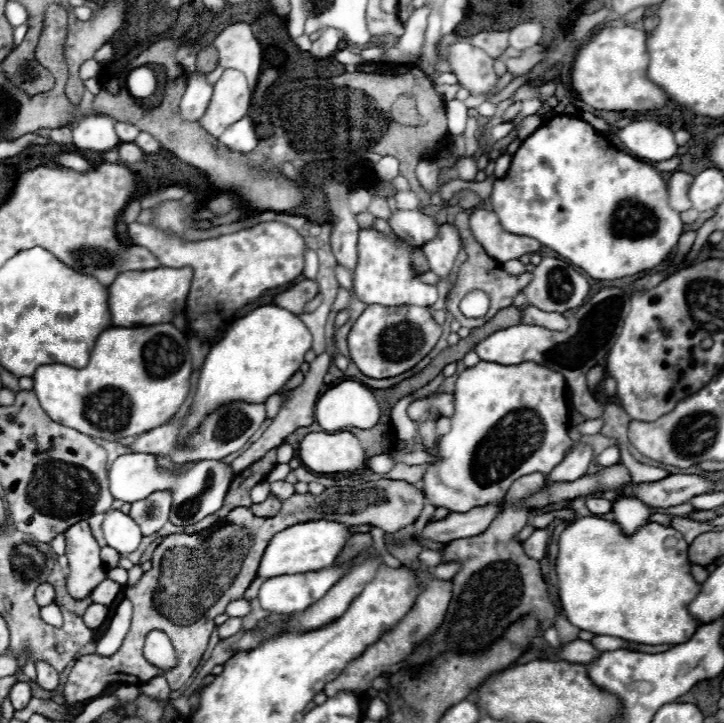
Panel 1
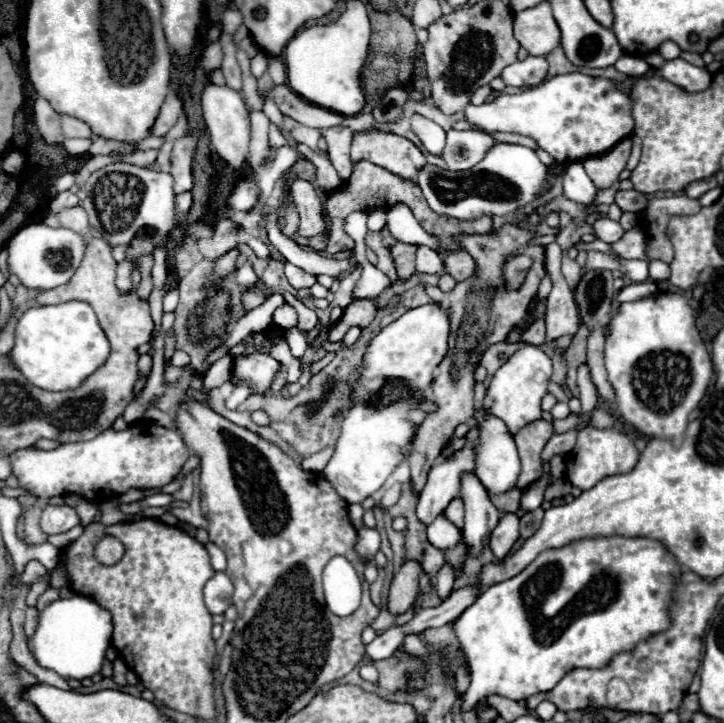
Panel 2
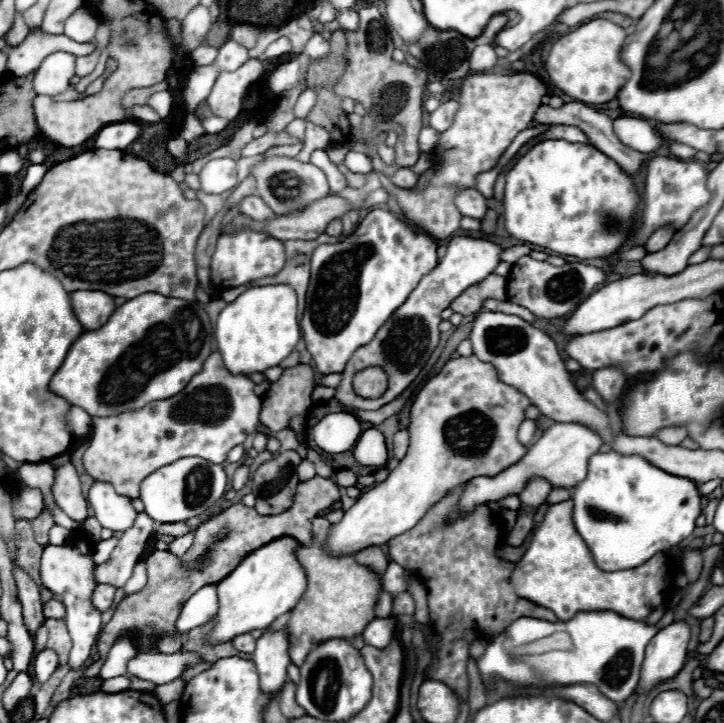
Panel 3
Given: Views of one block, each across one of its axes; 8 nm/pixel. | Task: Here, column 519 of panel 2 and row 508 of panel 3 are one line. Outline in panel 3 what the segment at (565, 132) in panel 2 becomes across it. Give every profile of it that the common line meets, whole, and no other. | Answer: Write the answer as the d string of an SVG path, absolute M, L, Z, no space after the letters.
M94 482L88 492L88 502L102 528L112 532L124 532L136 520L136 510L130 498L116 494L108 482Z

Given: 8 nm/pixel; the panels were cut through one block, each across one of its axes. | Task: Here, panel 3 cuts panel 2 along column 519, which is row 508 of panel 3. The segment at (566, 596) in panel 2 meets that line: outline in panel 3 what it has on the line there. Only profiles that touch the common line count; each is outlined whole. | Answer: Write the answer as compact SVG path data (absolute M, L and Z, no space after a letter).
M596 452L590 458L588 476L572 488L572 500L576 530L588 544L588 550L592 552L592 558L598 564L598 568L608 572L640 566L648 562L654 554L680 544L696 528L694 522L700 516L702 508L698 486L694 482L688 482L688 478L676 478L674 474L652 466L638 454L620 456L616 452Z

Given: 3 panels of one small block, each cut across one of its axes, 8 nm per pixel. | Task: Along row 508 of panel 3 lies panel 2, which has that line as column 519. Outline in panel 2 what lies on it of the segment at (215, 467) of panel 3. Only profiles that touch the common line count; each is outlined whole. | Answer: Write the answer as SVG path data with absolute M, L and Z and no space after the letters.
M496 144L480 164L470 168L470 172L450 172L436 166L424 166L422 172L418 172L418 186L434 212L472 220L482 214L504 216L530 204L542 194L542 182L546 178L548 170L532 148L520 144Z

